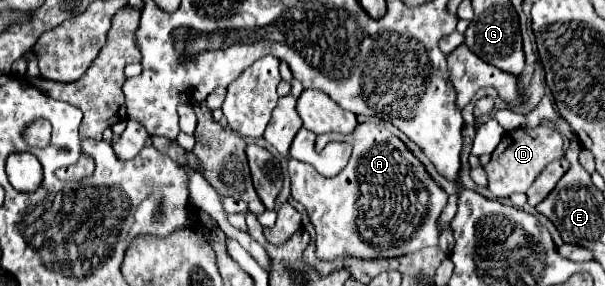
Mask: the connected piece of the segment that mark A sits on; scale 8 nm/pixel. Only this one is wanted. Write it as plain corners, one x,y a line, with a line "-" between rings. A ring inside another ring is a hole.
365,121
359,123
351,135
319,135
317,147
323,147
329,141
347,141
353,147
347,167
335,177
323,177
311,165
289,159
291,193
305,207
315,227
315,253
321,261
333,261
337,257
389,259
437,245
439,215
447,205
447,193
433,181
433,177
425,171
425,165
405,147
405,143
399,137
395,137
383,125

